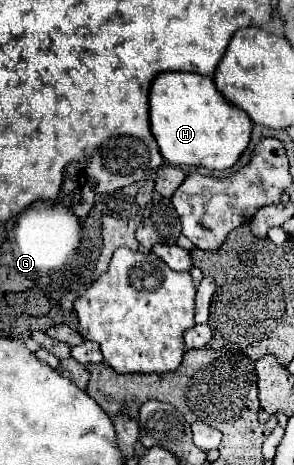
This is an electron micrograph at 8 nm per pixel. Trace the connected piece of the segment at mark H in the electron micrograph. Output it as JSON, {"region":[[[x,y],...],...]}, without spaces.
{"region":[[[159,72],[149,90],[149,122],[161,156],[175,166],[203,166],[207,170],[231,168],[251,138],[253,122],[231,106],[209,76],[191,72]]]}

